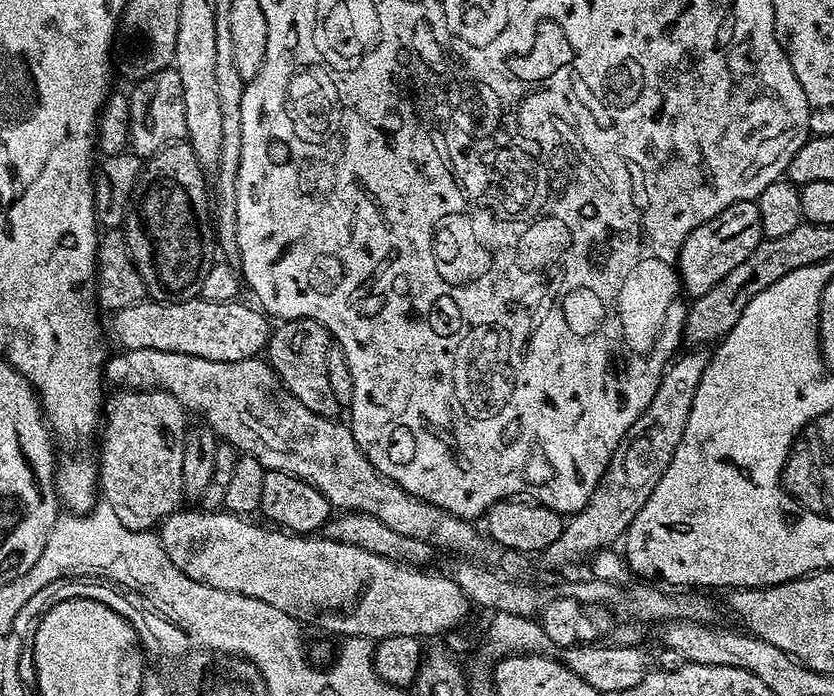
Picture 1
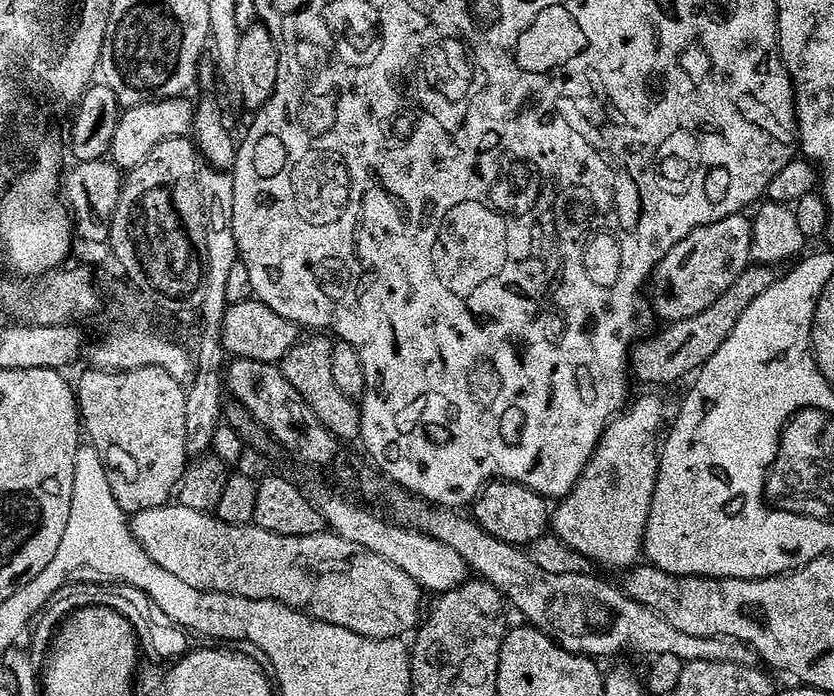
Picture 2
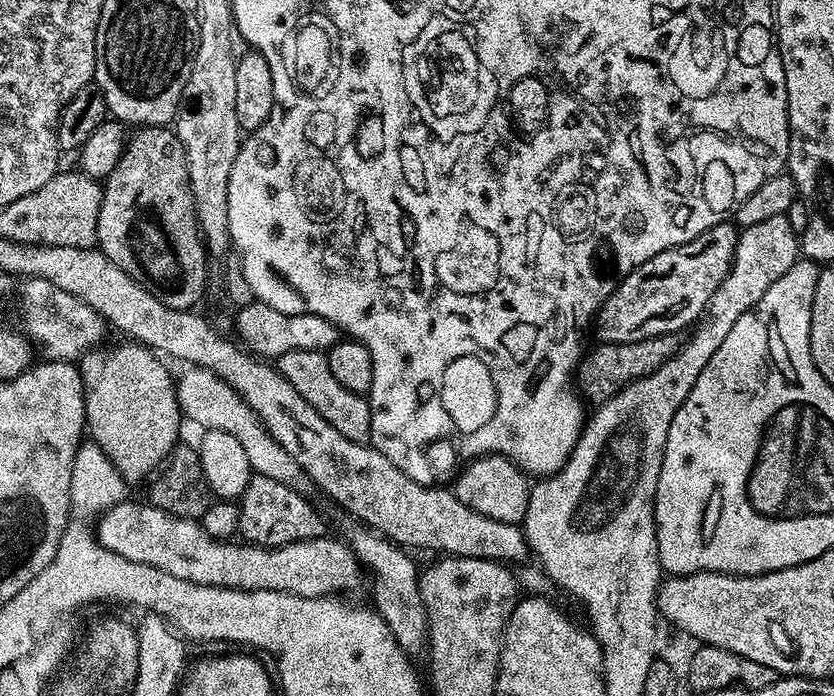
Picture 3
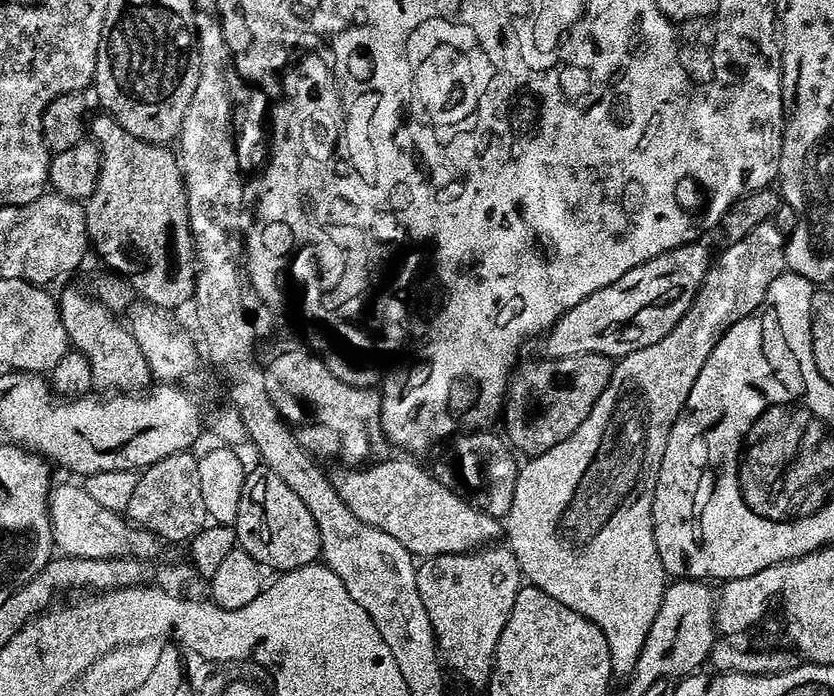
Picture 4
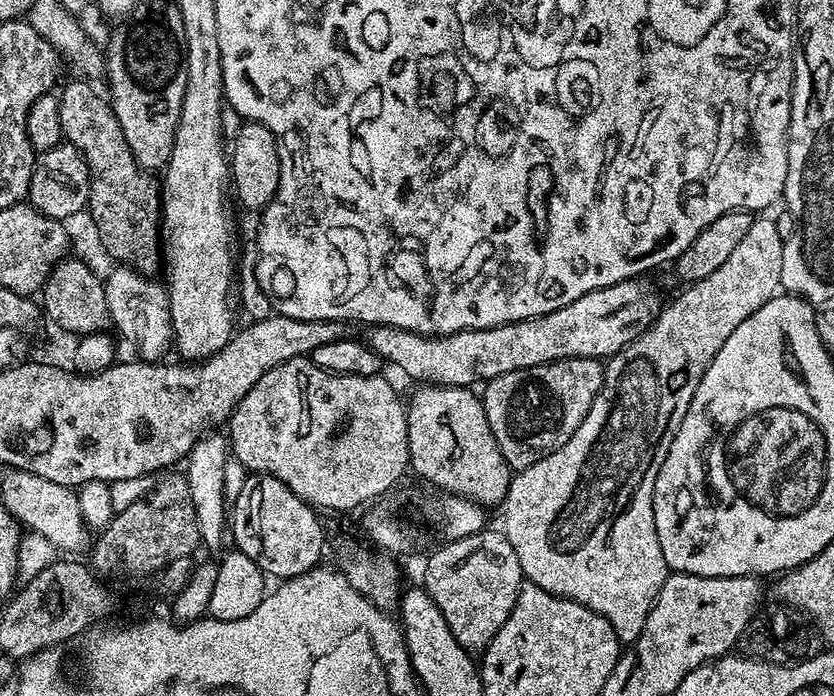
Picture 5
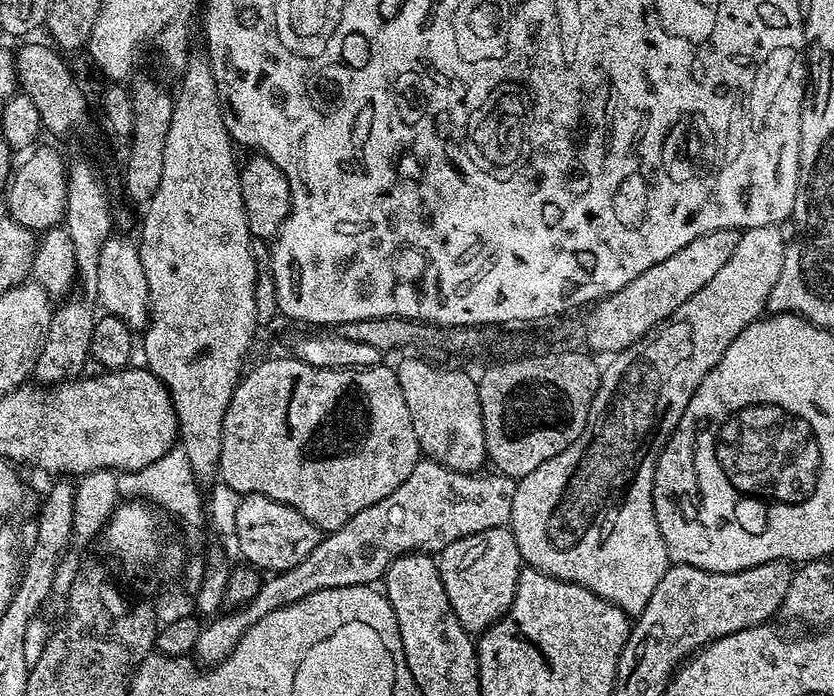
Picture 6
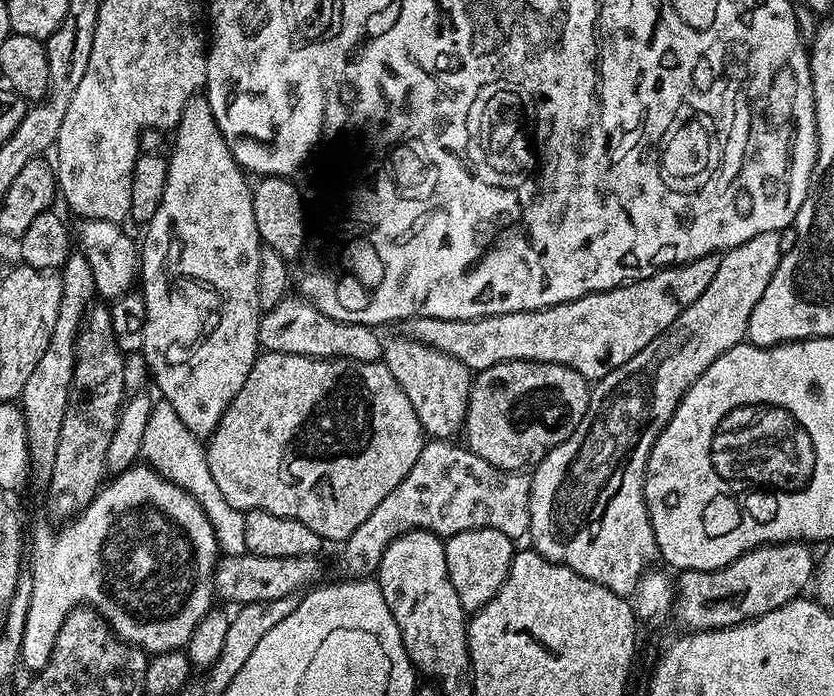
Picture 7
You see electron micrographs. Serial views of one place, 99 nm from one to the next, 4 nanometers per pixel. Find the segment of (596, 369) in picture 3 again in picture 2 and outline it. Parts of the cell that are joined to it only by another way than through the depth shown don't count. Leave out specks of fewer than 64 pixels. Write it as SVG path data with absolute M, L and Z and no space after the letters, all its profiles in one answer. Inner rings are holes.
M753 263L744 268L742 274L734 278L732 285L717 300L710 302L710 306L706 306L706 310L698 310L698 314L685 320L665 323L657 336L637 339L630 349L631 375L635 379L637 376L644 384L672 384L687 372L695 373L710 358L710 354L722 346L730 330L734 330L734 322L738 322L742 310L746 310L746 306L750 306L750 302L754 302L754 298L758 298L766 286L773 284L777 275L775 267Z

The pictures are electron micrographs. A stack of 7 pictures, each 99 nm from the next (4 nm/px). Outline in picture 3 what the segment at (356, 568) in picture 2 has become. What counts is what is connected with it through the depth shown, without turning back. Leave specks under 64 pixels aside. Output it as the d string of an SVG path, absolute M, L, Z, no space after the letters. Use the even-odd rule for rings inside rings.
M151 502L128 503L113 504L107 512L99 517L100 525L95 525L94 535L100 541L100 545L114 554L122 554L122 558L130 558L130 562L149 564L174 578L182 578L186 584L201 584L215 588L238 588L241 592L270 590L271 592L294 594L302 598L348 594L344 592L352 592L360 584L362 565L343 539L331 540L331 535L325 534L313 540L290 542L281 548L261 548L258 544L247 542L232 544L236 542L216 540L210 534L206 534L204 527L196 520L172 516L168 512L158 510Z

